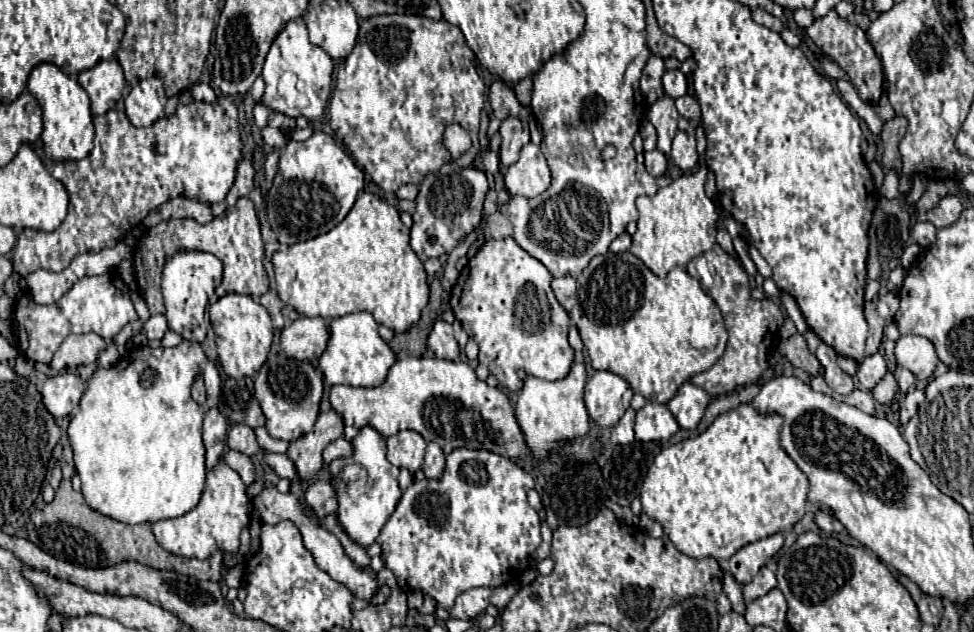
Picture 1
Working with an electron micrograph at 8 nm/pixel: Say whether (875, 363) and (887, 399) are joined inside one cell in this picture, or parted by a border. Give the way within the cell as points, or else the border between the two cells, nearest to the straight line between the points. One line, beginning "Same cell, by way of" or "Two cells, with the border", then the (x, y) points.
Two cells, with the border (871, 392), (876, 387), (876, 384), (878, 384), (878, 382), (880, 382), (880, 380), (882, 380), (882, 378), (884, 378), (884, 376), (889, 371)

